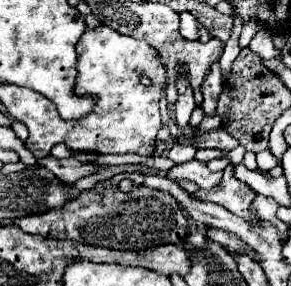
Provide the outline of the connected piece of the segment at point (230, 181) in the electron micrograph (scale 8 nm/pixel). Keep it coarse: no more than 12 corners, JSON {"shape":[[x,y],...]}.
{"shape":[[231,175],[223,181],[211,191],[191,193],[199,201],[223,205],[237,217],[259,223],[251,217],[253,189],[247,189]]}

